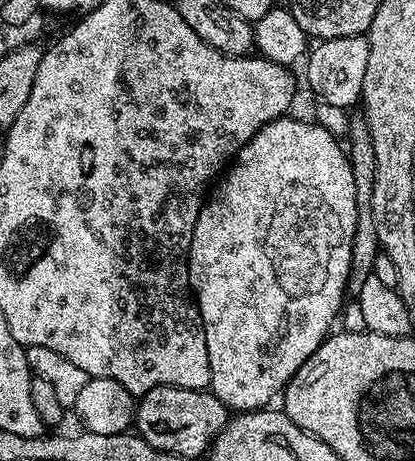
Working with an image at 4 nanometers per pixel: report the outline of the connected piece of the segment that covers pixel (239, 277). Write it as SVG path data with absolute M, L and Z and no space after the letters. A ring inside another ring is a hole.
M294 116L277 117L272 123L260 127L256 135L252 135L252 139L239 151L238 156L233 158L224 176L205 198L200 215L196 219L196 227L192 231L190 262L188 263L190 292L194 294L194 299L198 302L204 335L208 343L209 392L215 393L230 411L253 411L267 408L273 402L270 400L277 393L279 396L285 390L286 384L292 379L292 375L296 375L298 368L319 349L327 337L331 336L335 328L333 325L336 325L339 320L344 302L348 297L349 263L352 259L353 235L357 227L357 191L350 158L343 142L341 145L338 142L341 140L335 134L313 120L301 121L300 118Z

